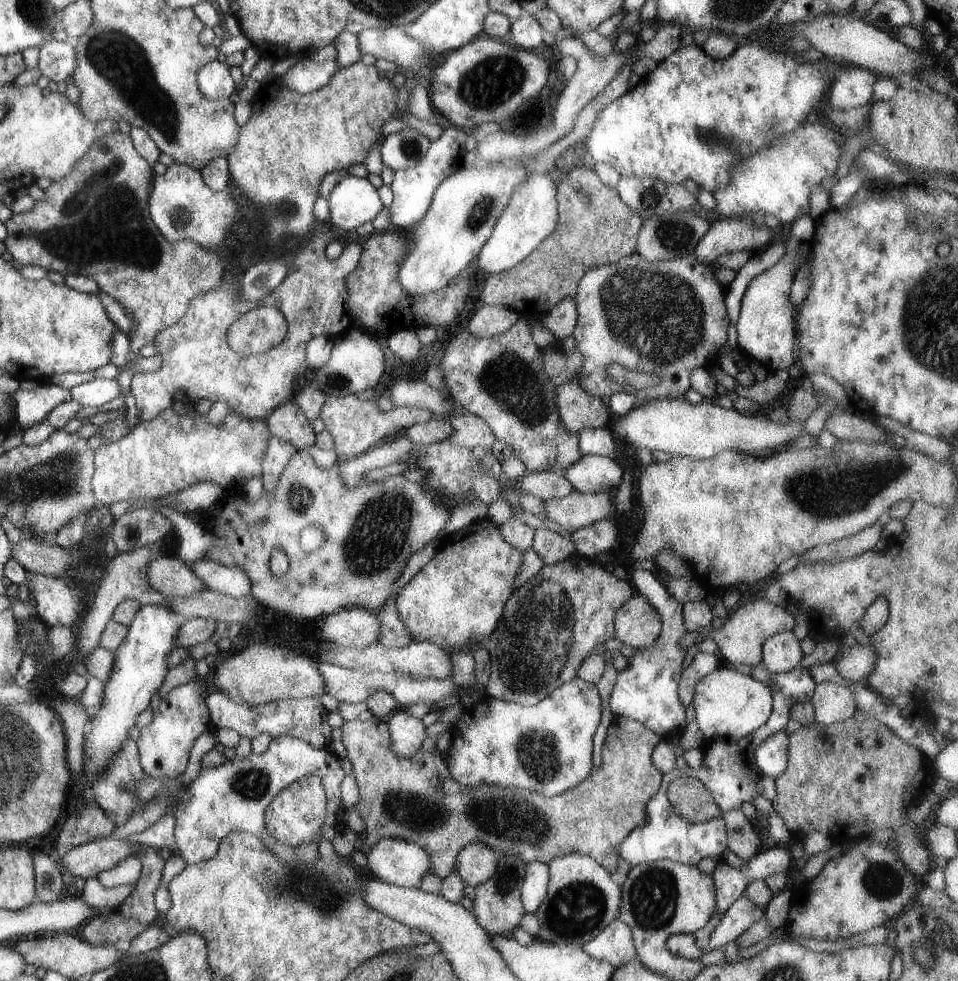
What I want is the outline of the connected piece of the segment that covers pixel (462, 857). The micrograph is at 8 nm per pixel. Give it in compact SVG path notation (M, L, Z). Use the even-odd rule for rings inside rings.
M484 843L469 844L458 854L454 871L460 875L471 892L496 872L501 855Z

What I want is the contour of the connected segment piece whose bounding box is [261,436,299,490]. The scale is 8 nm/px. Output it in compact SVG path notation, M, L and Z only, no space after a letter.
M276 436L268 438L268 446L266 446L266 452L261 464L263 488L272 490L278 484L288 460L298 451L291 442Z

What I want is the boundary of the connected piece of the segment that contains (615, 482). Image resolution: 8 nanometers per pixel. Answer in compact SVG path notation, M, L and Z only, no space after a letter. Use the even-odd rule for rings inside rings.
M581 455L561 473L573 488L583 493L615 491L622 481L622 466L616 459L600 455Z

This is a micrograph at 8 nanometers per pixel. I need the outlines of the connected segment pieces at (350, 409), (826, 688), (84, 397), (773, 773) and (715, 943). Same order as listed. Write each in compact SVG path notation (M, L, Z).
M356 394L327 398L320 414L326 430L334 439L334 450L340 459L349 459L368 452L374 446L380 446L406 432L414 424L428 422L433 414L422 408L393 406L388 412L381 410L378 399L362 400Z
M823 681L816 685L810 702L814 708L814 723L824 727L853 718L857 710L854 692L846 684Z
M97 378L70 389L71 399L83 407L98 408L122 394L117 379Z
M785 729L768 736L755 751L755 764L761 775L776 779L788 767L788 736Z
M743 895L726 910L720 924L714 928L708 942L708 950L718 949L735 942L738 936L741 936L754 922L758 922L763 917L765 917L765 911Z

